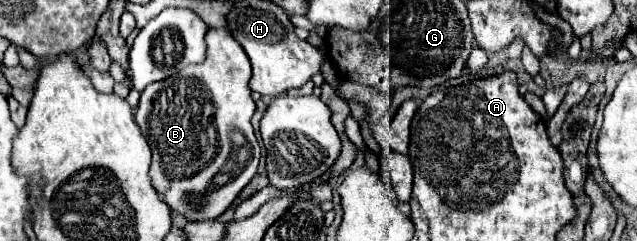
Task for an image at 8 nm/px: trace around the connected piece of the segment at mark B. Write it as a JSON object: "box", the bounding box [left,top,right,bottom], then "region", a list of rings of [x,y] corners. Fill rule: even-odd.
{"box":[134,28,260,220],"region":[[[210,28],[206,32],[206,46],[208,50],[202,64],[190,64],[178,74],[146,86],[140,94],[140,104],[134,116],[152,148],[150,178],[154,188],[170,206],[170,210],[186,214],[188,220],[218,218],[252,180],[260,162],[260,146],[250,124],[250,118],[256,110],[248,88],[250,60],[226,28]]]}

